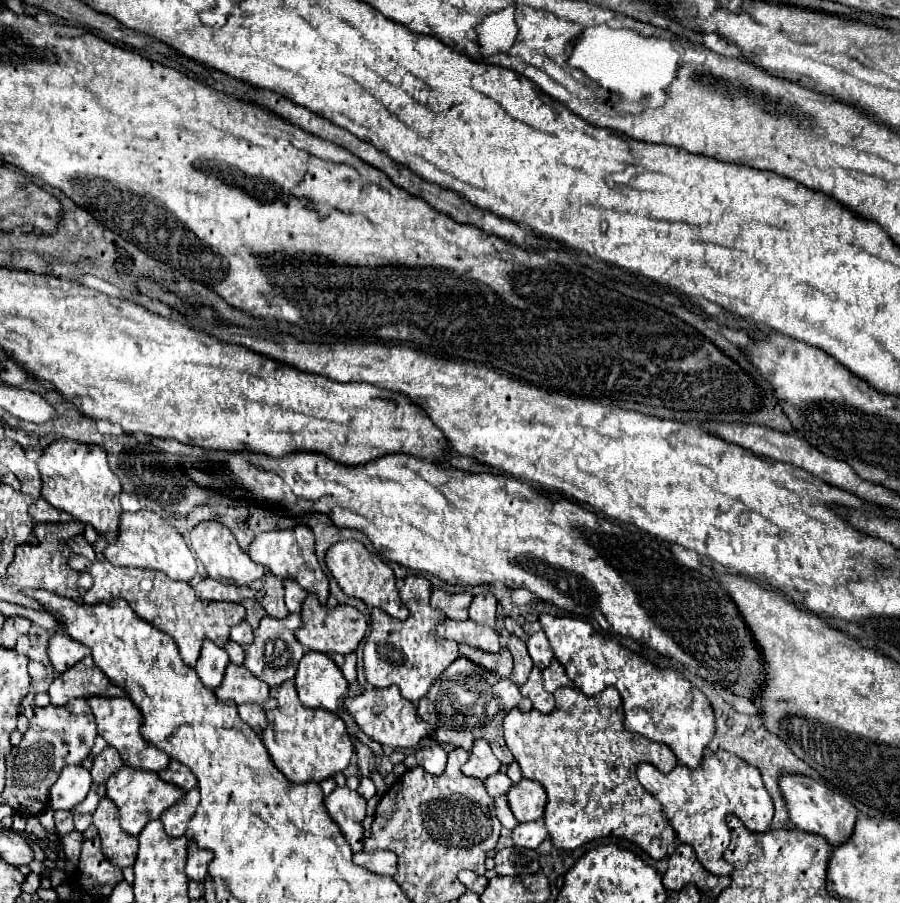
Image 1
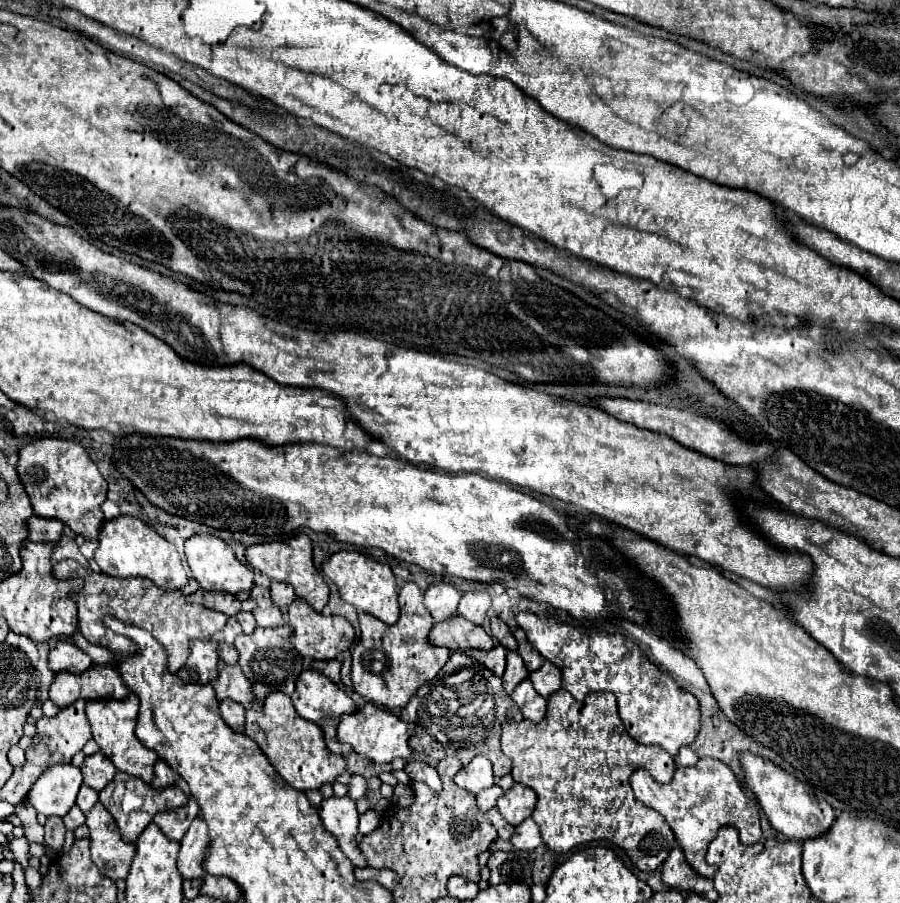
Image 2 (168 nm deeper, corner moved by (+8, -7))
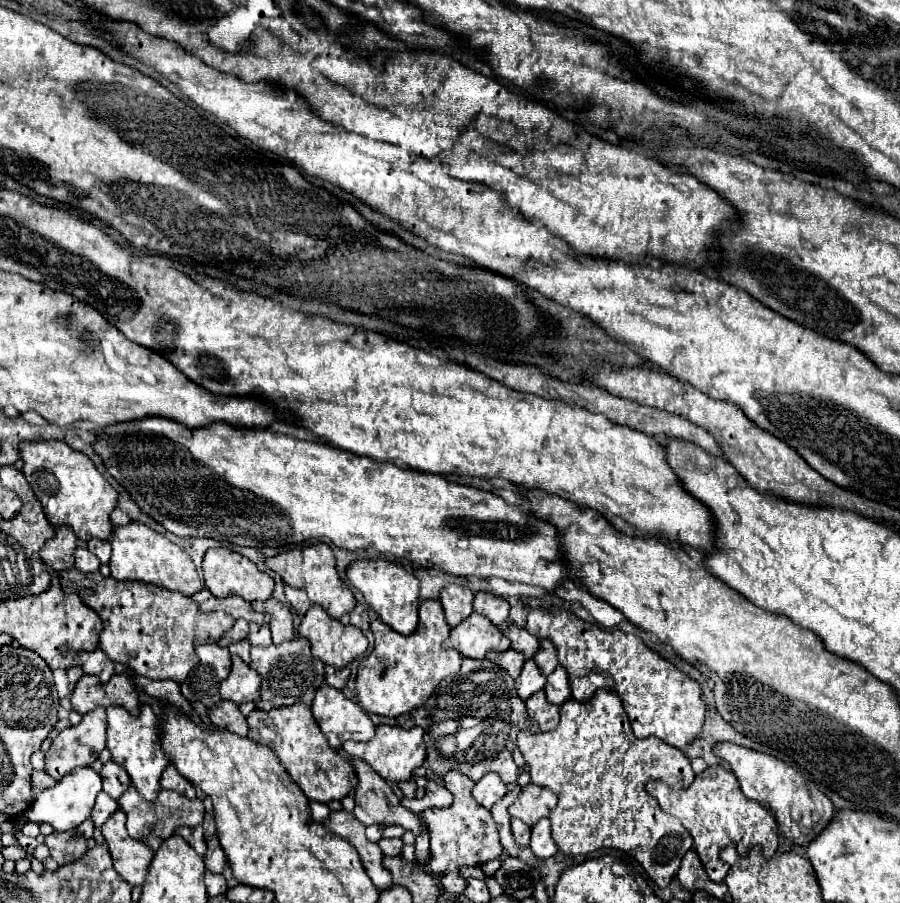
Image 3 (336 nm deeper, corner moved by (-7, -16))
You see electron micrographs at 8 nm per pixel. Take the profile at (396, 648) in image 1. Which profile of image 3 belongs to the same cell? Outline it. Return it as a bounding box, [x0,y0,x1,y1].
[356,600,460,718]

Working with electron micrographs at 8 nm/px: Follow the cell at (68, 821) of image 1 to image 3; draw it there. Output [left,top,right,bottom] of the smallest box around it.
[46,830,86,866]

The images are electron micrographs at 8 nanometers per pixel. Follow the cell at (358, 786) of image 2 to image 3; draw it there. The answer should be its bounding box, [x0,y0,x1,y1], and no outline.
[352,760,422,836]

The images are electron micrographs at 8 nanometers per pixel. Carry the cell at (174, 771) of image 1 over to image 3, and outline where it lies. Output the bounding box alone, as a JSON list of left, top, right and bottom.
[160,764,196,798]

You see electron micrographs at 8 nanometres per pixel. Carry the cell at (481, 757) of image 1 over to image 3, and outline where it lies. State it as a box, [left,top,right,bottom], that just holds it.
[472,772,506,808]

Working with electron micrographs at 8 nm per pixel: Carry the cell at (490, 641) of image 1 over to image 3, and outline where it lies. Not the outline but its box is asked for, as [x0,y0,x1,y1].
[444,612,510,660]

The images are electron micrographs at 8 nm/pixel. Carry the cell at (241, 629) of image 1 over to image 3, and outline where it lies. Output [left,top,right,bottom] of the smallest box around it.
[220,620,248,646]

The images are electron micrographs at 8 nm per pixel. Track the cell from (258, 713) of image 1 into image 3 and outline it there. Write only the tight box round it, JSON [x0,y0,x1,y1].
[208,700,248,736]

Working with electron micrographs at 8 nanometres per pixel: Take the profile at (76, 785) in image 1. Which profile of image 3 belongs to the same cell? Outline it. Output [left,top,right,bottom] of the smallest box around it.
[28,768,102,830]

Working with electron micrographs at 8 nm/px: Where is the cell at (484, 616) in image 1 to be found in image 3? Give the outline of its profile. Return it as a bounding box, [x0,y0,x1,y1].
[474,592,508,626]

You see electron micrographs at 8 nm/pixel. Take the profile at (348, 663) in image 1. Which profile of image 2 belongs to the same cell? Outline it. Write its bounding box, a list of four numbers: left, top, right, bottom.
[313,659,341,683]

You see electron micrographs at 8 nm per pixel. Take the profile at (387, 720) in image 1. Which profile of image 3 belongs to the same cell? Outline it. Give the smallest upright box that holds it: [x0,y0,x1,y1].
[344,724,426,782]

